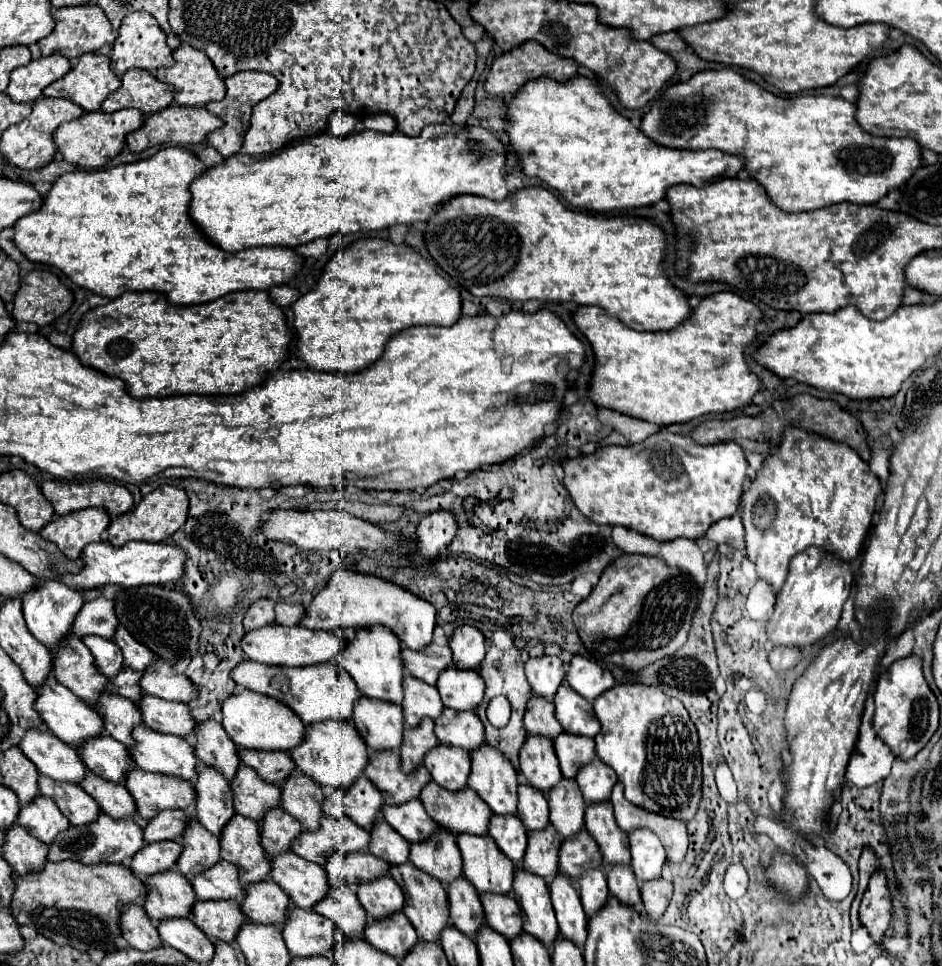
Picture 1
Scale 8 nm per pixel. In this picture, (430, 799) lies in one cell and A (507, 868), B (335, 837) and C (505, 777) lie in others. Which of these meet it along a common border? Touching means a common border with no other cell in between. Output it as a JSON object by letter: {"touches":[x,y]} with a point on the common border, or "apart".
{"A":{"touches":[471,835]},"B":"apart","C":{"touches":[481,798]}}

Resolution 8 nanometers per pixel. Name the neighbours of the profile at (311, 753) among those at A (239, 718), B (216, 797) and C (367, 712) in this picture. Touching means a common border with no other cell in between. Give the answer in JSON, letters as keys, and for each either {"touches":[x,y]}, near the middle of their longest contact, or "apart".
{"A":{"touches":[301,740]},"B":"apart","C":{"touches":[360,736]}}

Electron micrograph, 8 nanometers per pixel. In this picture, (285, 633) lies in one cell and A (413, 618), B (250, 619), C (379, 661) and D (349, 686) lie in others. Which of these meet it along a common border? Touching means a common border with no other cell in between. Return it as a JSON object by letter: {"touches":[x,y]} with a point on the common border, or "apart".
{"A":{"touches":[315,628]},"B":{"touches":[260,627]},"C":{"touches":[339,652]},"D":{"touches":[289,667]}}

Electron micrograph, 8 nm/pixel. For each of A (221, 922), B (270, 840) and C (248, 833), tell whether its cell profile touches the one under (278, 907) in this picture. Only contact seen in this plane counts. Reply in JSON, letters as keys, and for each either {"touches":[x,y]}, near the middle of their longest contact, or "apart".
{"A":{"touches":[242,911]},"B":"apart","C":{"touches":[255,882]}}

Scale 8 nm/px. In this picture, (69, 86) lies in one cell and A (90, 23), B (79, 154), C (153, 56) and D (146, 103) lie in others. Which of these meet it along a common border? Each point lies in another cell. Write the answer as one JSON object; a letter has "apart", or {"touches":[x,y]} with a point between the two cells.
{"A":{"touches":[82,54]},"B":{"touches":[91,111]},"C":{"touches":[112,69]},"D":{"touches":[110,93]}}

